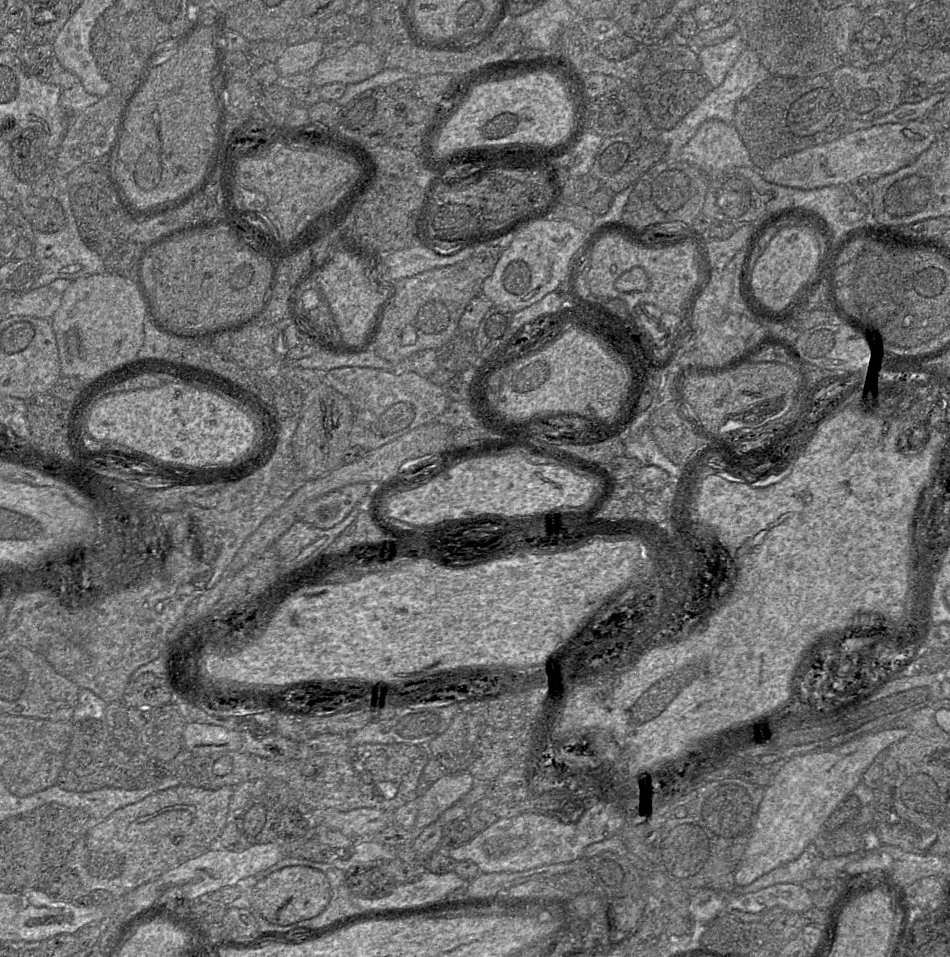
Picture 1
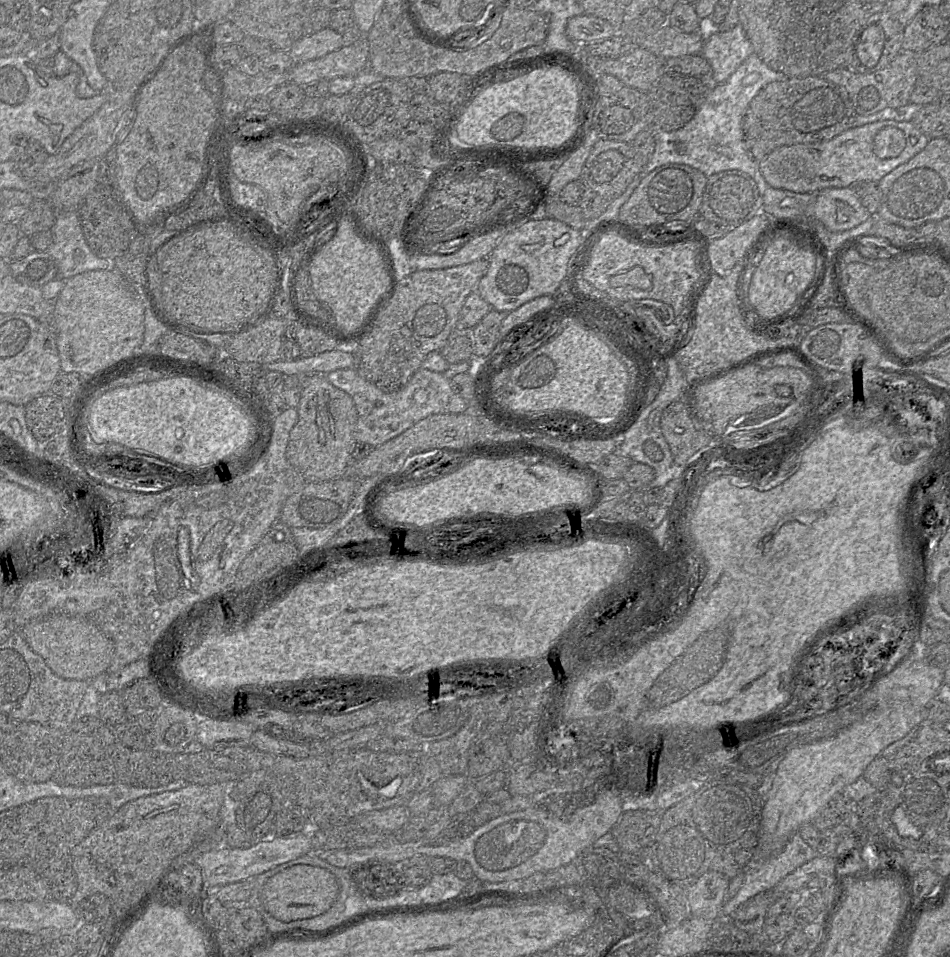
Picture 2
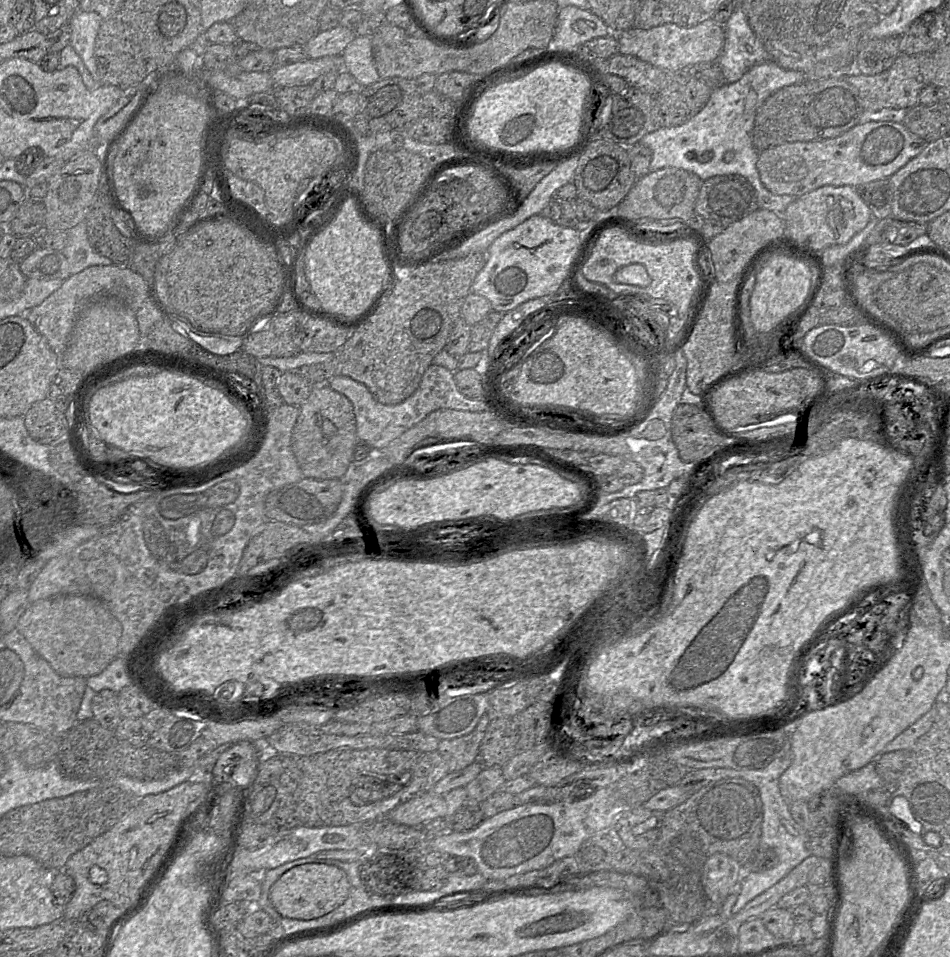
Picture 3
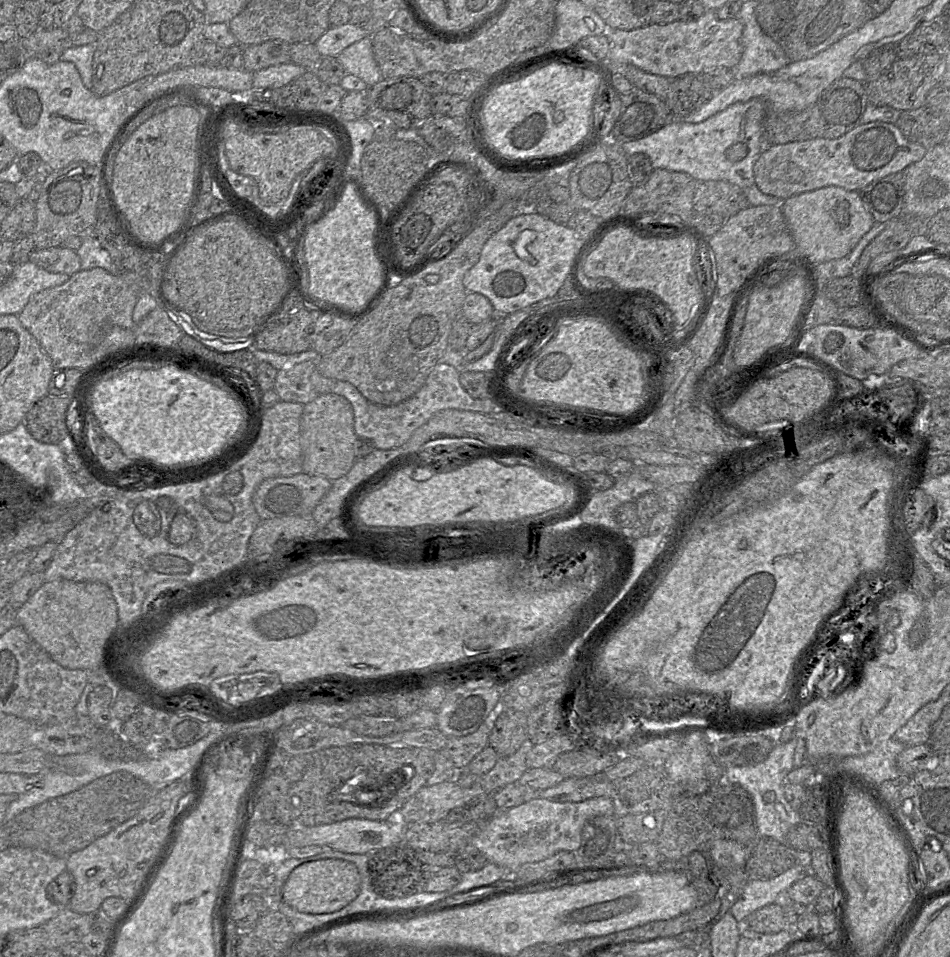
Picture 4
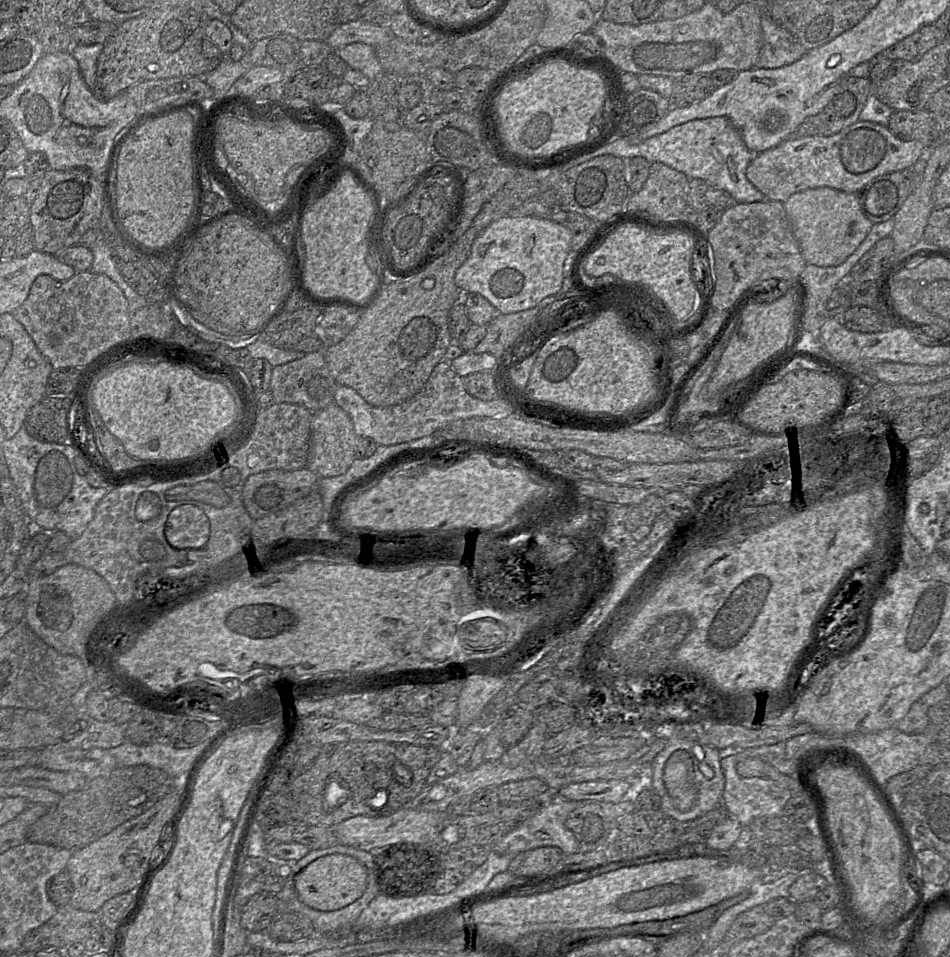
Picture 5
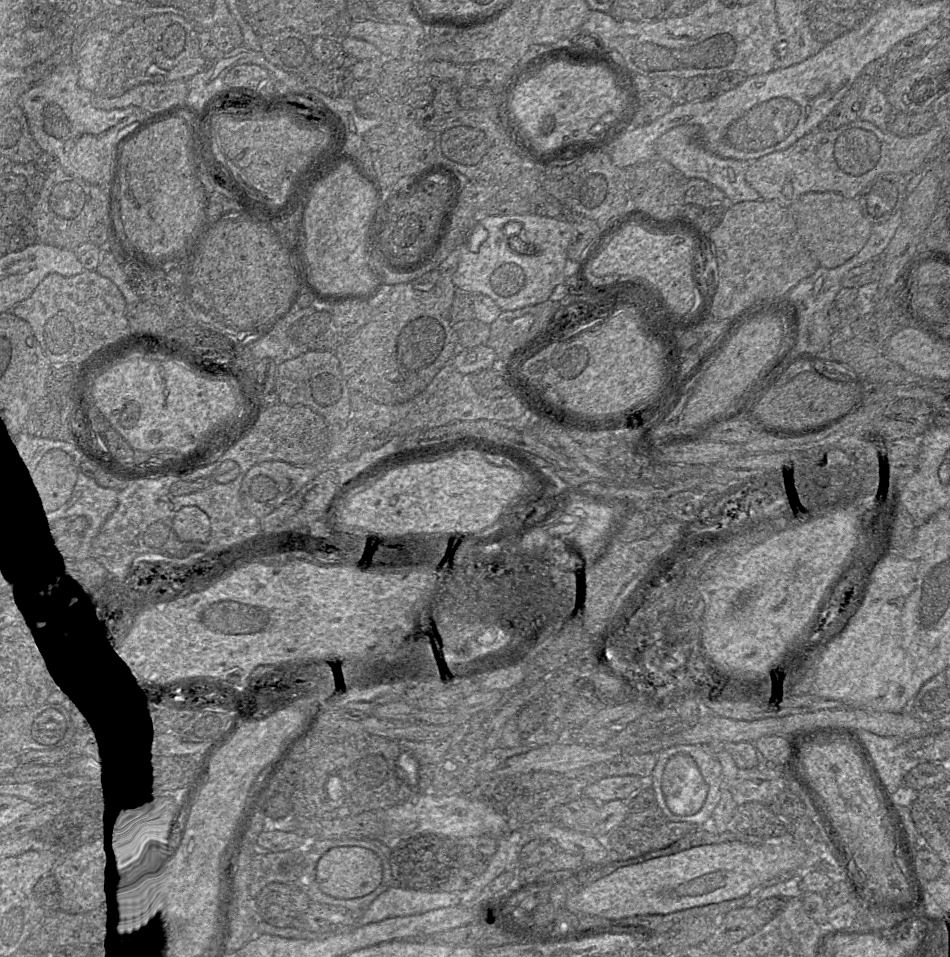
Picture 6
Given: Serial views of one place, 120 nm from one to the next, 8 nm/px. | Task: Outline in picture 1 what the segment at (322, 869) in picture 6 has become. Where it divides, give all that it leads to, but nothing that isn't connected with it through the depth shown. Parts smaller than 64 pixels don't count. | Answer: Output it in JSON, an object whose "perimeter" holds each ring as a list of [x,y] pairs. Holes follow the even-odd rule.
{"perimeter":[[[288,866],[271,873],[248,892],[250,910],[259,912],[267,921],[288,926],[322,913],[331,899],[327,877],[318,869],[308,866]]]}

